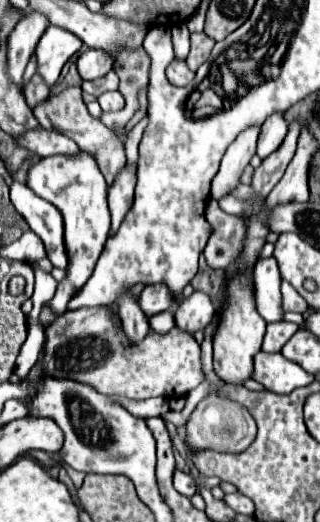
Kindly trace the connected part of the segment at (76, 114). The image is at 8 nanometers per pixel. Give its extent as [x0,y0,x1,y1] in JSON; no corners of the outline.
[34,86,126,184]

